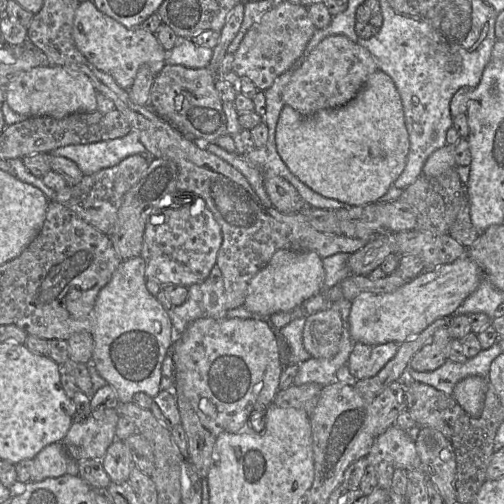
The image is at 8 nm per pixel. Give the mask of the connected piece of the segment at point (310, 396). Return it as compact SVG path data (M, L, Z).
M314 382L300 386L291 385L285 390L278 391L274 403L282 408L304 410L311 417L319 401L323 387Z

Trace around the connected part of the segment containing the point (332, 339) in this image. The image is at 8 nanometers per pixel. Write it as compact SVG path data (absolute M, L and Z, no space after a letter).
M333 309L318 311L306 317L303 345L312 358L331 358L339 351L342 337L340 313Z

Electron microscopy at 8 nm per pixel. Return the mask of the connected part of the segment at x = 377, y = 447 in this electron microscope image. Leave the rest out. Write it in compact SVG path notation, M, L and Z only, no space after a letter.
M394 425L376 438L366 458L367 472L374 474L378 487L385 490L391 490L392 477L396 469L409 471L421 469L422 465L415 441L406 431Z

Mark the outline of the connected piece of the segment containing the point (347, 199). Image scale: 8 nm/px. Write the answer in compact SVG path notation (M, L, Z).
M380 70L370 75L354 99L344 106L302 116L291 106L284 105L275 141L280 158L293 175L321 196L348 206L376 203L384 196L403 172L410 148L400 94L392 78Z

